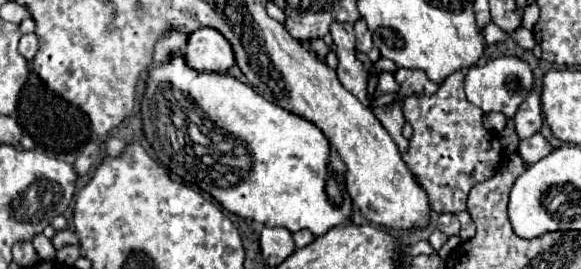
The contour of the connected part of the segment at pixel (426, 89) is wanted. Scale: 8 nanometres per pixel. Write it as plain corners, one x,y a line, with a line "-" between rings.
398,69
394,73
394,79
400,85
400,101
408,95
432,95
438,91
438,83
434,83
424,71
420,69

